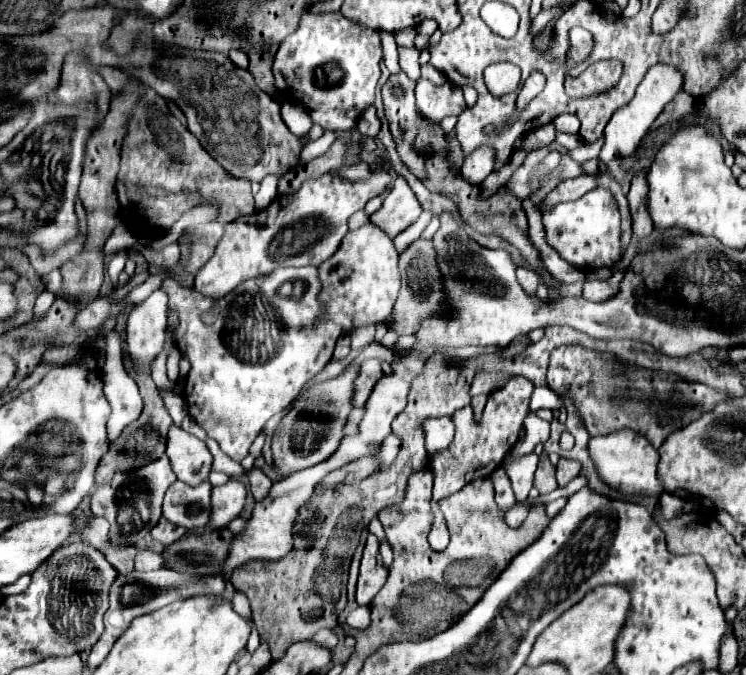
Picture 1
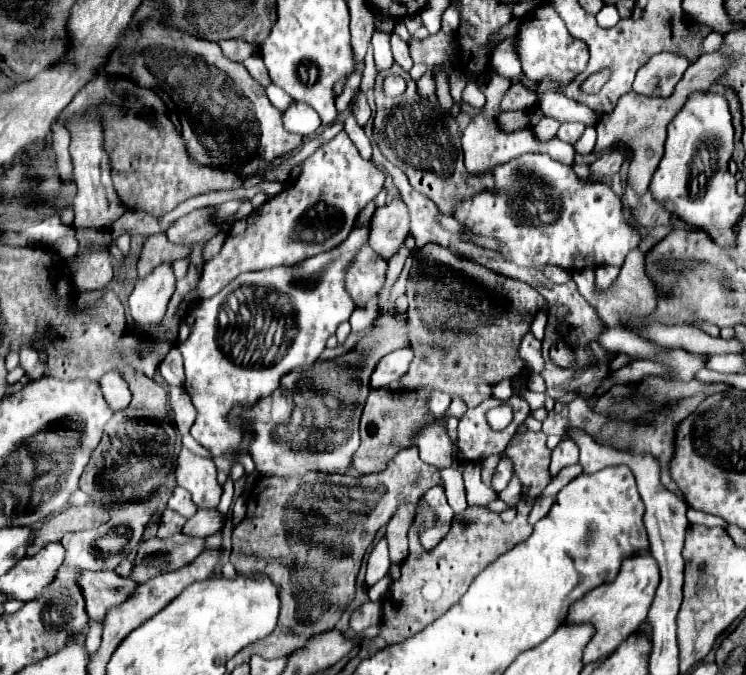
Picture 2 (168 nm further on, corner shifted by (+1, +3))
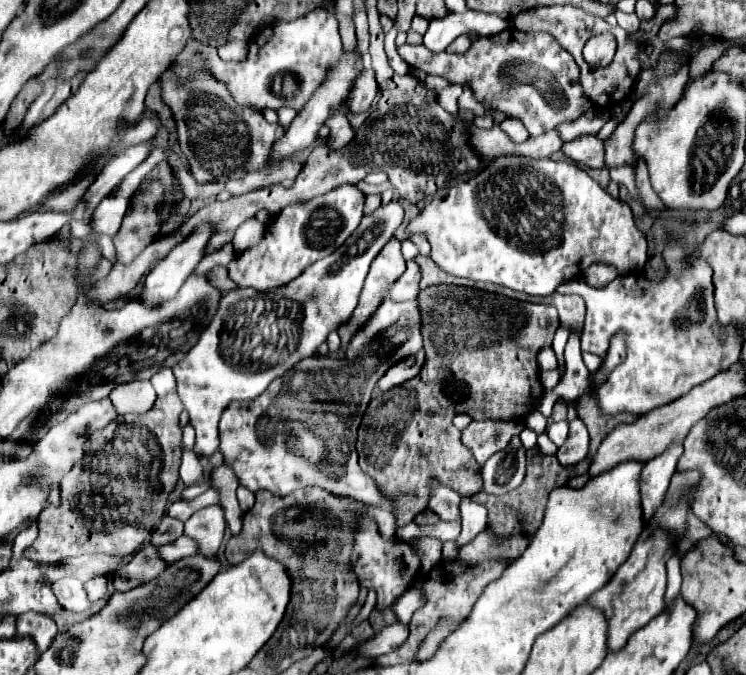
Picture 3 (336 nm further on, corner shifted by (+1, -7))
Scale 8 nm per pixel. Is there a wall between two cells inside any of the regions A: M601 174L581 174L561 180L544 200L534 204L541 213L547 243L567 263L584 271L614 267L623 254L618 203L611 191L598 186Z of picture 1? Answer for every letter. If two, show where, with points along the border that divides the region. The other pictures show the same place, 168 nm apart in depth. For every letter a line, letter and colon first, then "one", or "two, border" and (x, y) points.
A: two, border (598, 186), (572, 201), (552, 204), (543, 201)

